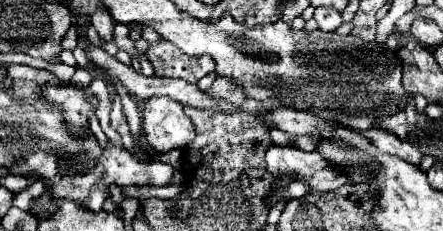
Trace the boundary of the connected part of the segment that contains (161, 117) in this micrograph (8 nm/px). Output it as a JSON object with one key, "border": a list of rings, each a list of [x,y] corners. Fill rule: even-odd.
{"border":[[[154,97],[144,103],[142,131],[146,143],[158,153],[186,149],[196,135],[184,107],[170,97]]]}

